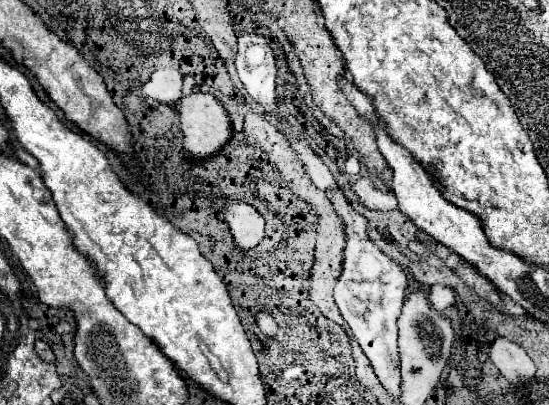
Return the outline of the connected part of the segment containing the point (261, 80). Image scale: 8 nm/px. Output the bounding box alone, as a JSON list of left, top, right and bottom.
[236,33,276,107]

